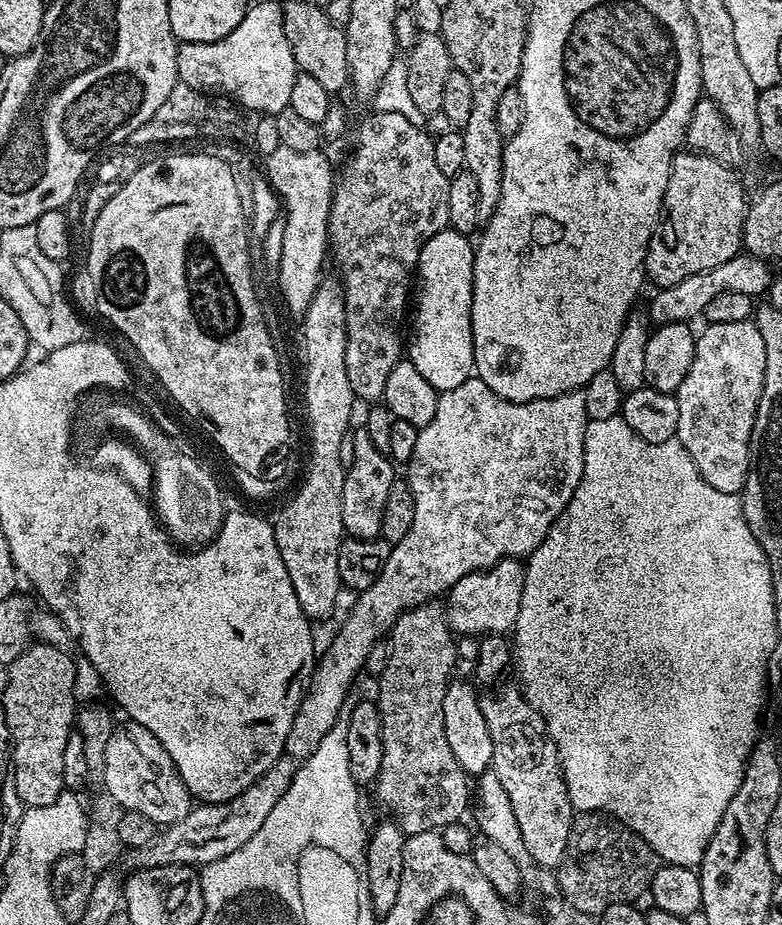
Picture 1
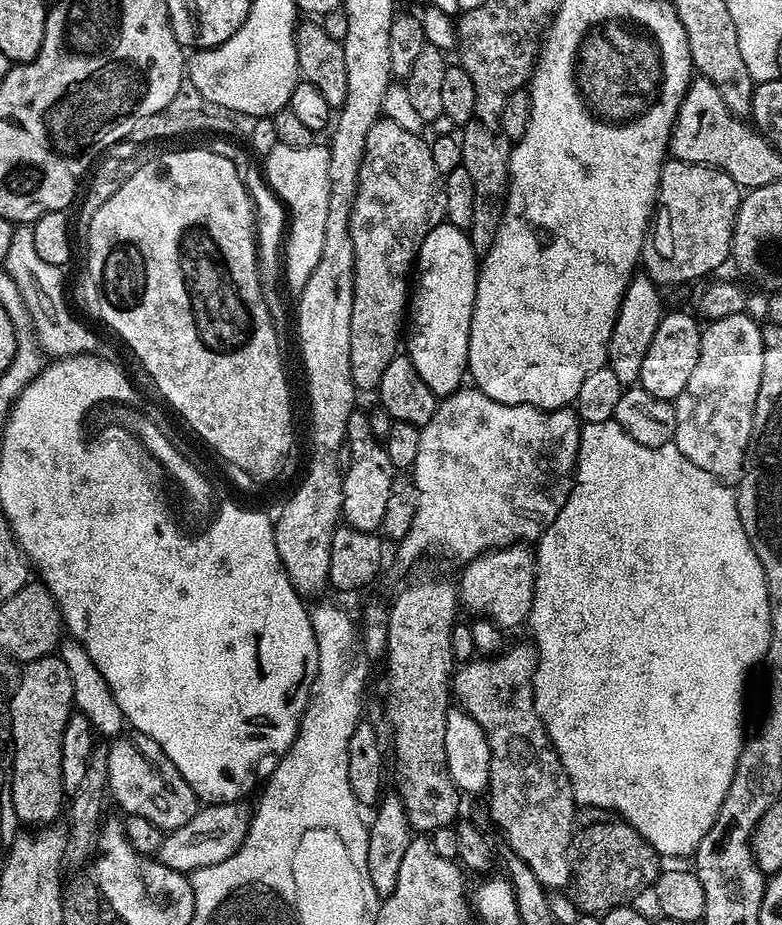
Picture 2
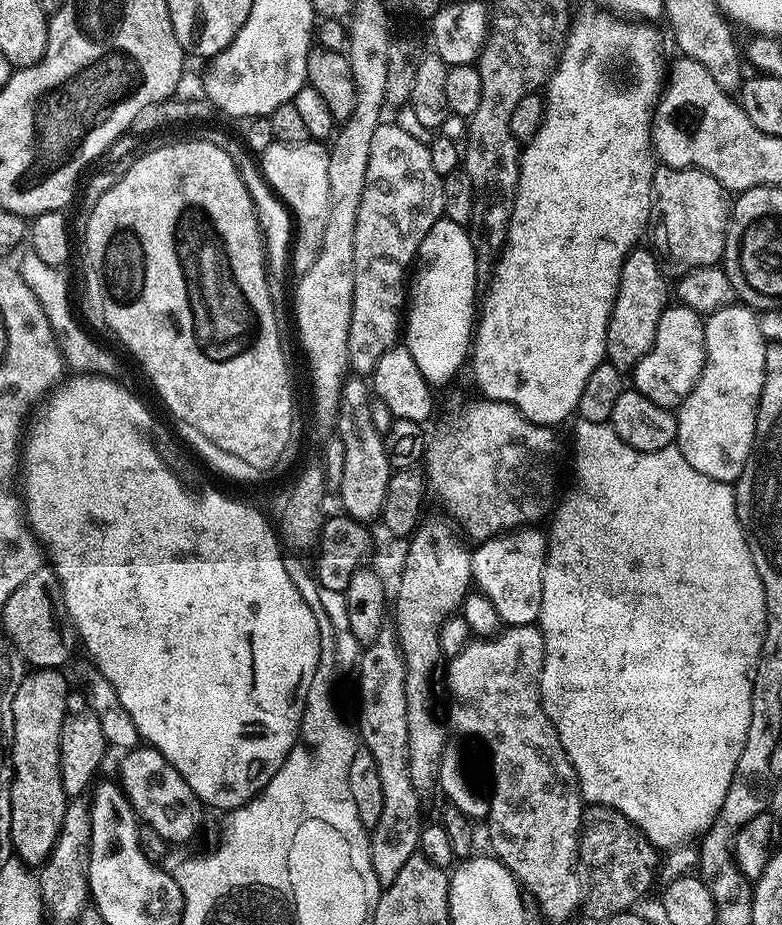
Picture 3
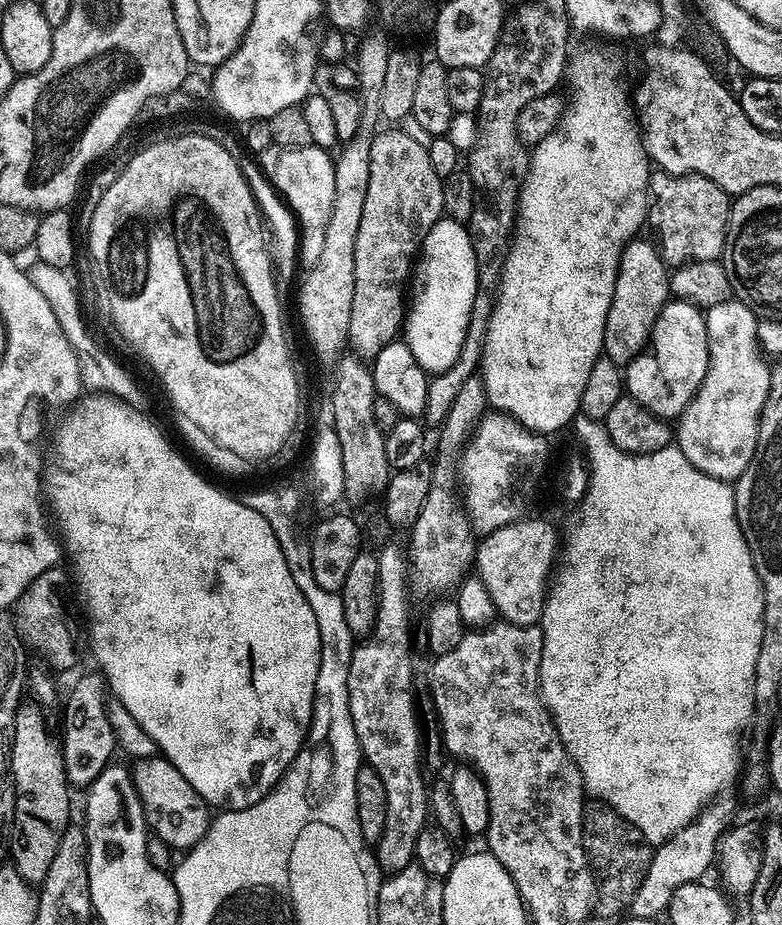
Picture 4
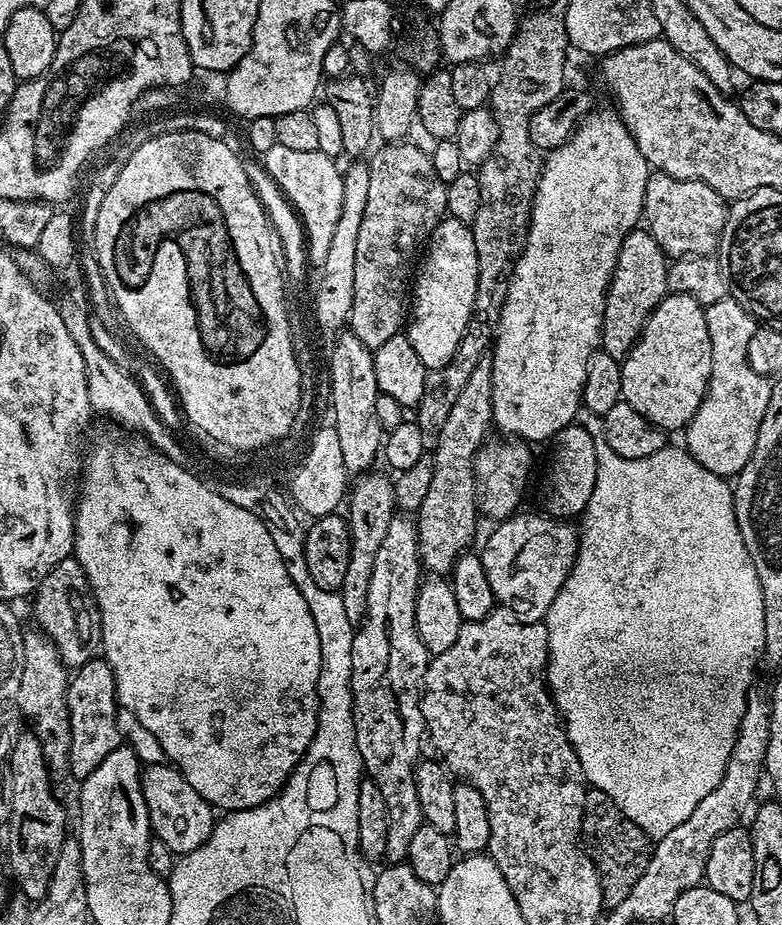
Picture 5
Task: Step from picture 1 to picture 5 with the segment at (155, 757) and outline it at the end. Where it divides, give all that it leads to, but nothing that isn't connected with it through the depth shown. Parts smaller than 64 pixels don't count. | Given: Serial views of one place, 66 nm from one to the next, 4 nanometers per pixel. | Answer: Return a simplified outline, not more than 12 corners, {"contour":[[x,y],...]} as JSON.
{"contour":[[145,764],[151,831],[174,854],[210,838],[214,809],[179,767]]}

